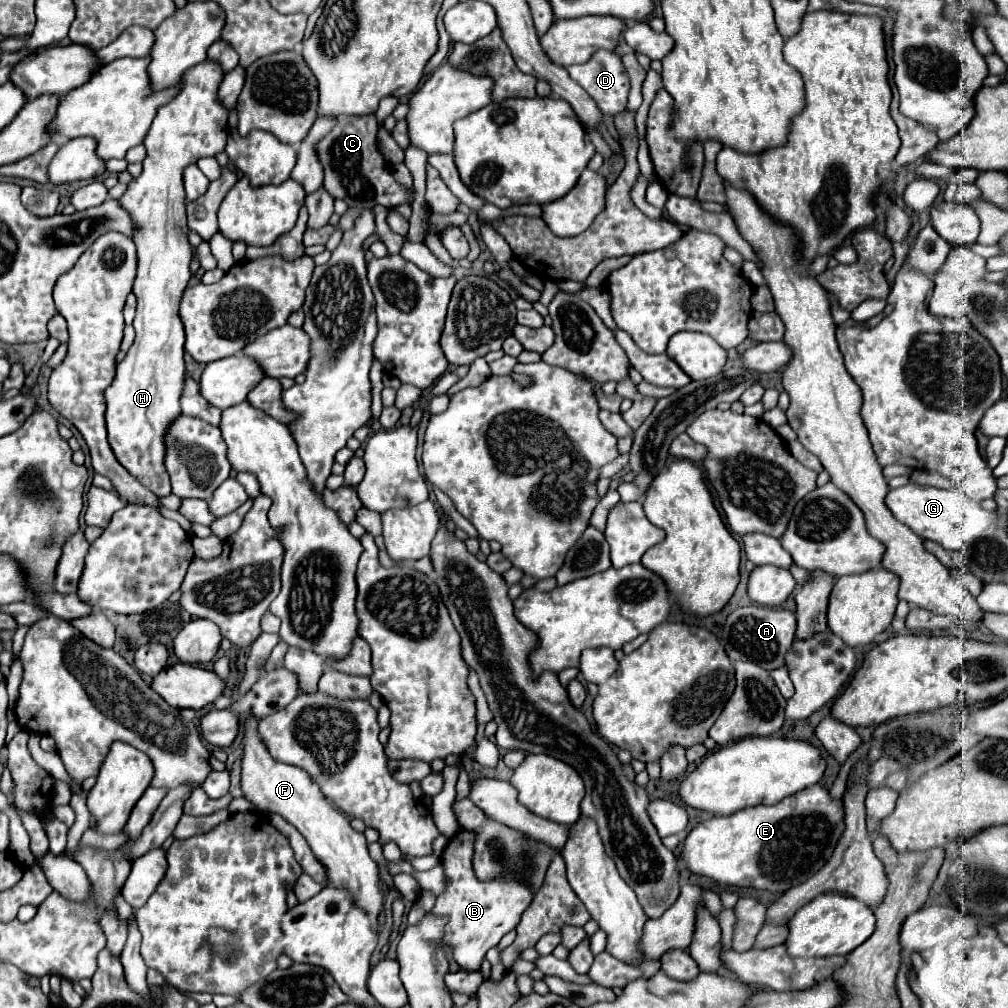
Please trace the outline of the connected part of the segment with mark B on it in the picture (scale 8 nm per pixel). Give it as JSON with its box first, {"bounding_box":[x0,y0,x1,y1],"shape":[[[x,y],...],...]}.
{"bounding_box":[429,830,533,972],"shape":[[[461,830],[455,838],[449,840],[441,856],[441,862],[445,864],[447,888],[443,894],[437,896],[435,906],[429,912],[433,916],[449,918],[443,930],[441,944],[447,944],[451,948],[453,960],[459,964],[459,970],[463,972],[475,972],[481,966],[487,950],[493,948],[507,932],[517,928],[521,914],[533,900],[529,886],[519,878],[503,876],[493,882],[477,880],[471,866],[471,854],[473,854],[471,832]]]}

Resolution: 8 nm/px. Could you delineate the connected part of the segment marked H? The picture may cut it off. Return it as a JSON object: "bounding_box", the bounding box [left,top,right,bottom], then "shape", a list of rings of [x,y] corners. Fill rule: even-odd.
{"bounding_box":[107,60,227,496],"shape":[[[205,60],[197,66],[193,66],[183,76],[183,90],[173,98],[167,106],[161,106],[149,132],[145,138],[147,158],[143,160],[143,172],[139,178],[135,178],[127,192],[119,198],[121,208],[125,208],[131,216],[131,222],[135,226],[133,242],[137,246],[137,278],[133,284],[133,294],[137,296],[137,316],[133,322],[133,328],[137,332],[137,338],[133,346],[127,350],[127,356],[123,362],[117,364],[117,376],[113,384],[107,388],[107,432],[109,432],[109,444],[119,460],[119,464],[125,466],[125,470],[135,476],[145,488],[149,488],[155,496],[167,496],[171,494],[169,476],[165,472],[165,448],[163,448],[163,432],[169,422],[173,422],[181,414],[181,392],[185,384],[185,362],[183,362],[183,344],[185,344],[185,330],[179,316],[179,302],[183,296],[183,290],[187,288],[187,282],[191,278],[189,262],[193,258],[191,246],[188,241],[186,196],[183,188],[183,170],[189,164],[195,164],[203,156],[215,156],[225,150],[227,140],[227,112],[217,102],[217,88],[223,80],[223,70],[219,64]]]}

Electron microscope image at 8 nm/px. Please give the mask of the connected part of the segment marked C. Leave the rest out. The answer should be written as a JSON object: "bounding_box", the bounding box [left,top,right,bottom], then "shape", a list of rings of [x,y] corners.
{"bounding_box":[315,116,413,208],"shape":[[[375,116],[343,118],[315,146],[317,158],[325,172],[323,188],[333,198],[341,198],[355,208],[371,208],[377,204],[385,208],[395,208],[401,204],[409,204],[409,194],[413,192],[411,188],[395,182],[389,164],[377,148],[377,130],[379,126]]]}

